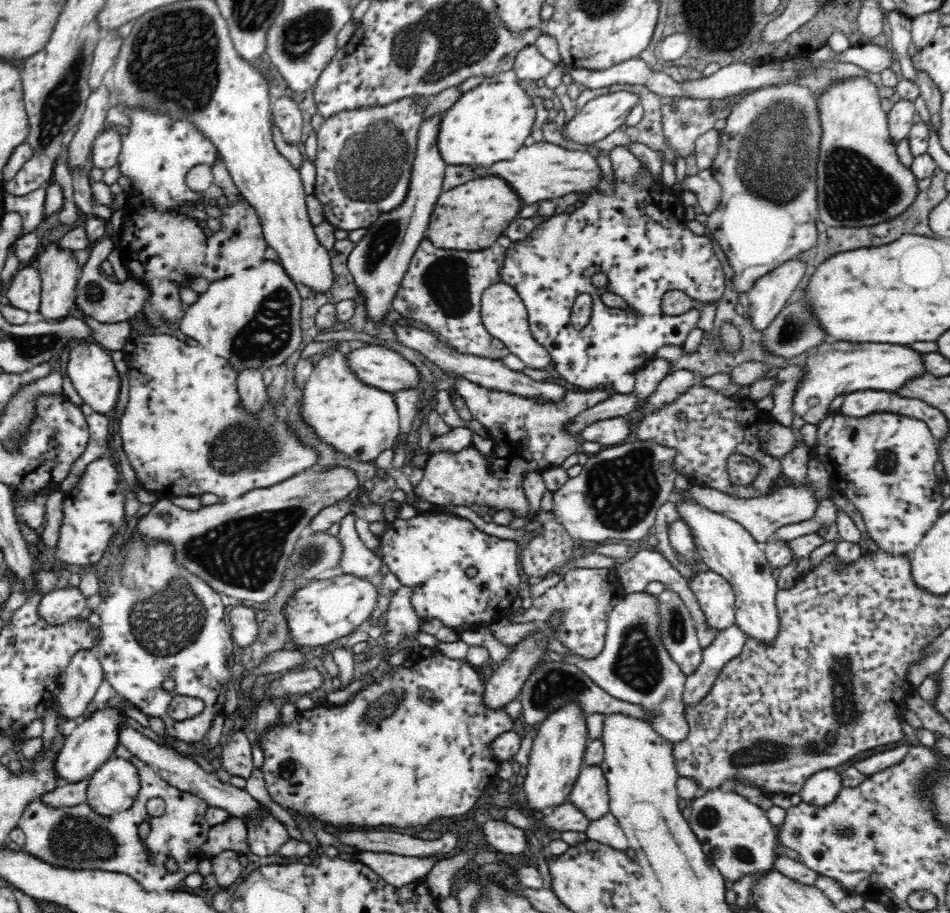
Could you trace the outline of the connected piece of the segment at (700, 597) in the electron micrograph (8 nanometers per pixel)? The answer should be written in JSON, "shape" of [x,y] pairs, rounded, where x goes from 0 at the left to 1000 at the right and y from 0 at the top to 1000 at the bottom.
{"shape":[[[740,625],[722,636],[741,671],[743,689],[758,692],[774,683],[773,650],[764,635],[752,625]]]}

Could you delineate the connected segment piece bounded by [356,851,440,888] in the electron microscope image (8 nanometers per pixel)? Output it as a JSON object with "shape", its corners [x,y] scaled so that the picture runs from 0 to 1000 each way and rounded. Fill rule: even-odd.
{"shape":[[[381,932],[375,943],[383,945],[409,969],[421,973],[438,963],[444,963],[463,943],[463,939],[446,941],[409,933]]]}

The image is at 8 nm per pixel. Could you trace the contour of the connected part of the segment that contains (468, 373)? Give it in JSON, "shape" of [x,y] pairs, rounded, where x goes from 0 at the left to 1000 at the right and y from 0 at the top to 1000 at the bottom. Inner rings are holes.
{"shape":[[[417,353],[417,368],[421,376],[436,382],[444,388],[451,396],[461,402],[472,413],[485,412],[495,418],[503,421],[516,427],[543,432],[547,435],[558,437],[568,437],[575,440],[588,441],[597,428],[586,419],[575,419],[573,417],[562,417],[551,407],[538,405],[528,395],[504,391],[501,389],[486,388],[472,378],[466,377],[454,365],[447,364],[437,358],[421,357]]]}

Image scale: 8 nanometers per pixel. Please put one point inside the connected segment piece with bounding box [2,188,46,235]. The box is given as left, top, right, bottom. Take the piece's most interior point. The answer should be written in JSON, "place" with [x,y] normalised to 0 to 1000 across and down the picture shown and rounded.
{"place":[32,227]}

